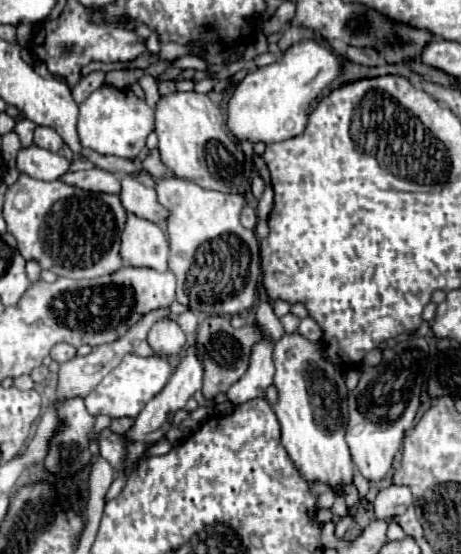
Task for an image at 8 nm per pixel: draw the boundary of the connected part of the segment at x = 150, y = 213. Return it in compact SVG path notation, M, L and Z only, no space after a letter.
M121 177L121 203L127 213L135 213L137 217L143 217L153 223L163 223L169 217L169 211L157 201L155 189L143 187L137 179Z

